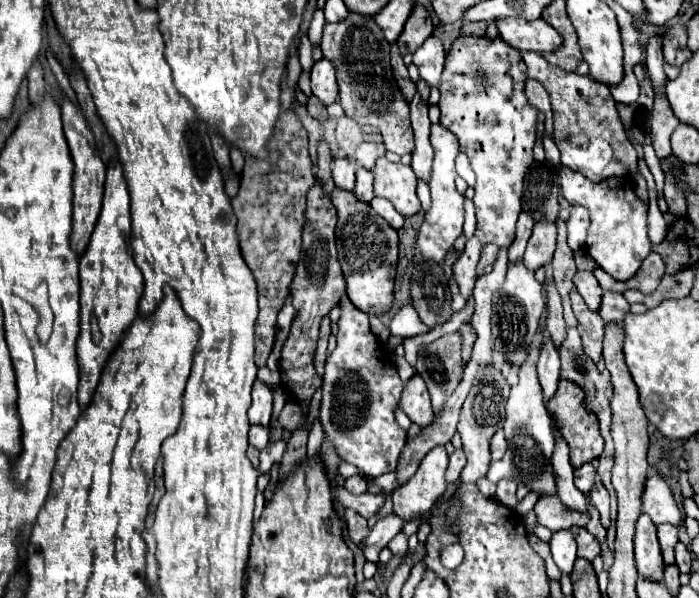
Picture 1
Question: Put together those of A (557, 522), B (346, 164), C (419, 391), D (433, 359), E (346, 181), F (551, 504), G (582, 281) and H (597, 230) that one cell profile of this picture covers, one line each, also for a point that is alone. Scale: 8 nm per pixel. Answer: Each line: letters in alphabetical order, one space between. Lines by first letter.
A F
B E
C
D
G
H

